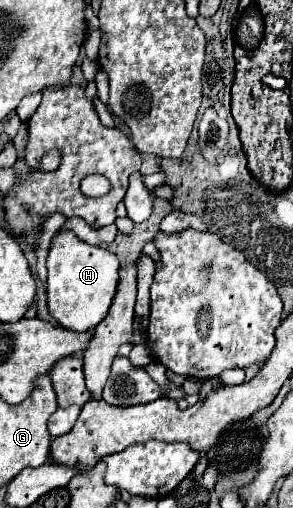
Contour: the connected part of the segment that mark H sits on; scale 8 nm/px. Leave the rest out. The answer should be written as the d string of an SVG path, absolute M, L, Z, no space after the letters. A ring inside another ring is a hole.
M61 229L51 239L47 257L47 305L55 321L71 331L87 331L97 327L107 315L119 281L119 261L115 253L87 245L73 231Z

